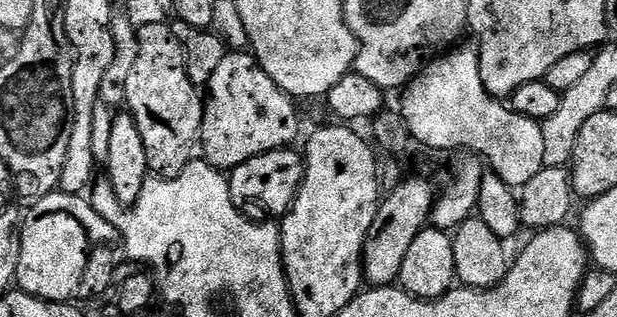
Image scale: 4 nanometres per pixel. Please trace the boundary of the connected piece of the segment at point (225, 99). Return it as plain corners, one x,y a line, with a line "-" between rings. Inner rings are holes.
227,52
224,63
220,63
220,67
216,67
216,75
212,75
208,92
210,98
207,96
204,101
200,145
204,150
205,160
209,161
215,169
229,171
256,155
264,155
268,151
285,149
295,144
294,140
298,137
298,109
294,106
297,105
295,98
284,92
262,70
258,58
249,52

